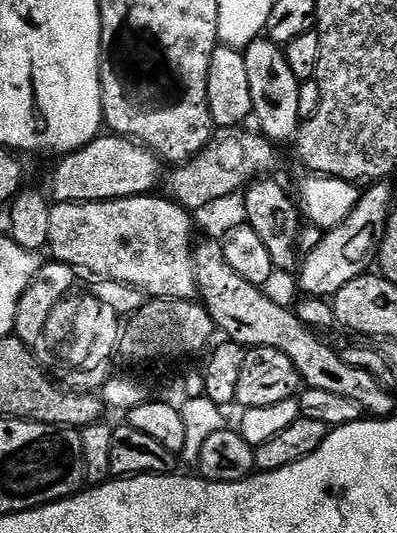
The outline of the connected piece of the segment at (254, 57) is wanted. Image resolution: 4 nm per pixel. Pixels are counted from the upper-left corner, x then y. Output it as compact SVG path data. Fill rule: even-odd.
M257 39L243 50L246 59L246 76L250 78L250 99L252 100L252 111L262 123L262 134L273 143L280 141L291 142L295 138L297 129L302 124L302 118L298 115L298 91L301 82L296 80L294 71L290 71L290 63L286 59L283 48L267 39Z

